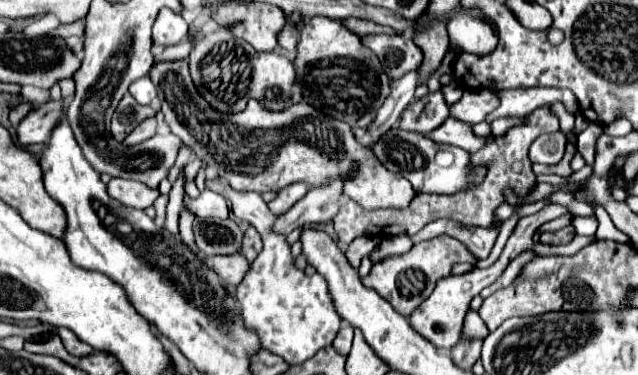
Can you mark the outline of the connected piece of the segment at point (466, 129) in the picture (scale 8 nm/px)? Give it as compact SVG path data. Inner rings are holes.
M445 119L441 123L441 127L429 131L429 133L423 133L425 137L433 139L435 143L443 143L443 145L455 145L455 147L461 147L469 153L475 153L479 151L481 143L485 143L483 137L475 137L473 131L471 131L471 125L467 123L461 123L457 119Z

